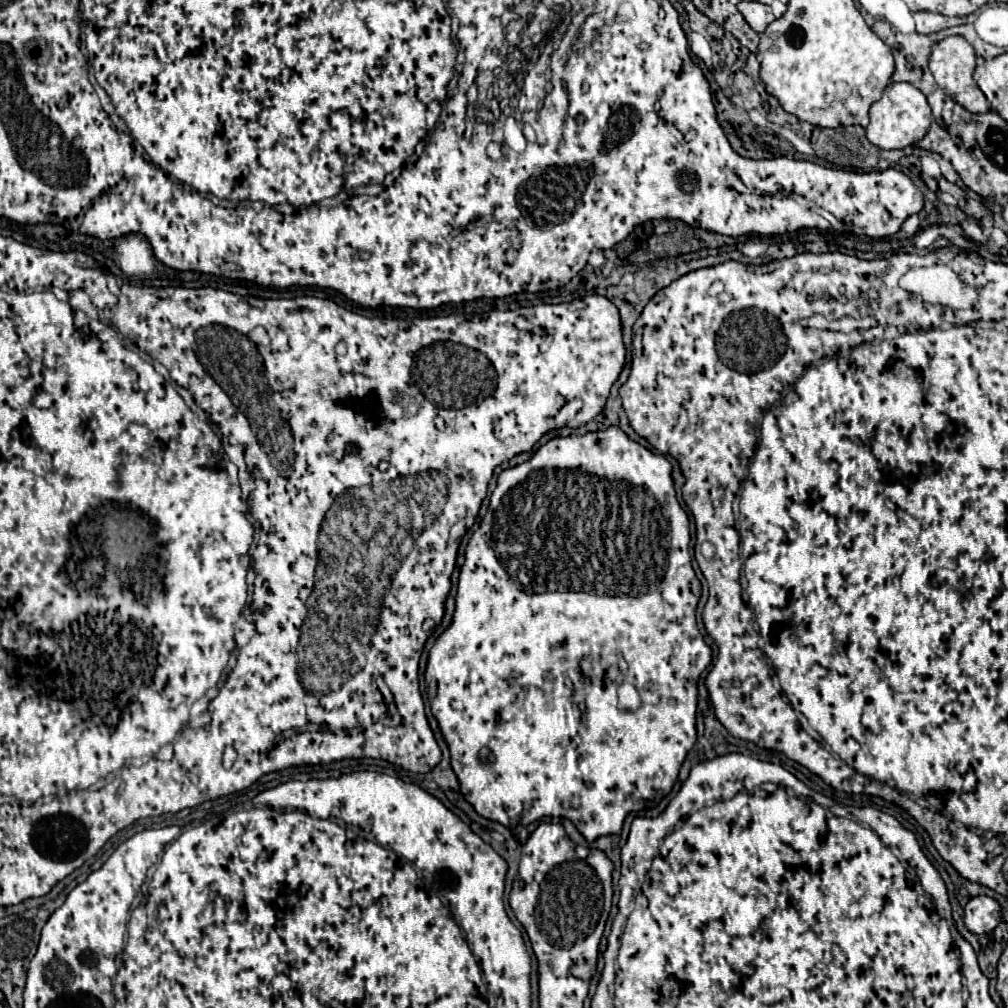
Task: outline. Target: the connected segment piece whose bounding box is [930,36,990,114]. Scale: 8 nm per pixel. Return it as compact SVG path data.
M948 36L948 38L940 40L934 46L932 56L930 56L930 70L932 70L938 86L944 90L944 94L948 98L952 98L954 102L958 102L960 106L964 106L968 112L984 114L990 110L990 106L988 106L986 96L982 94L982 90L976 86L976 82L972 78L974 66L976 66L976 52L962 36Z

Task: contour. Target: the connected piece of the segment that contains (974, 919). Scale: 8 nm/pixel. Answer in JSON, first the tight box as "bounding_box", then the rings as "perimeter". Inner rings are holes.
{"bounding_box":[964,896,1000,934],"perimeter":[[[988,896],[972,898],[964,908],[964,924],[974,934],[988,934],[1000,924],[1000,904]]]}

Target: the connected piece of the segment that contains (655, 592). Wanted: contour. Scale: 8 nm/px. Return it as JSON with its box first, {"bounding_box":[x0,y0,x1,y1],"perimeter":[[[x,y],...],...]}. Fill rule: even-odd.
{"bounding_box":[426,426,712,842],"perimeter":[[[620,426],[550,438],[530,460],[500,472],[498,486],[490,496],[488,514],[482,518],[480,528],[472,534],[466,546],[452,624],[436,638],[426,664],[426,682],[436,682],[436,694],[430,696],[430,708],[450,748],[452,770],[460,782],[460,792],[466,802],[470,802],[482,818],[500,822],[506,828],[514,828],[518,824],[528,826],[544,816],[566,818],[588,842],[594,842],[600,836],[620,834],[624,818],[630,812],[642,812],[652,800],[656,806],[662,796],[670,794],[686,754],[696,744],[698,678],[712,662],[712,648],[706,646],[696,626],[696,606],[702,586],[694,574],[688,552],[688,524],[688,516],[676,500],[672,464],[664,456],[652,454],[642,444],[630,440]],[[562,660],[564,668],[570,670],[568,680],[572,680],[572,690],[556,686],[552,690],[552,666]],[[508,670],[522,670],[522,676],[512,680],[512,684],[506,684]],[[624,680],[632,682],[640,690],[642,706],[638,712],[630,714],[618,710],[616,686]]]}

